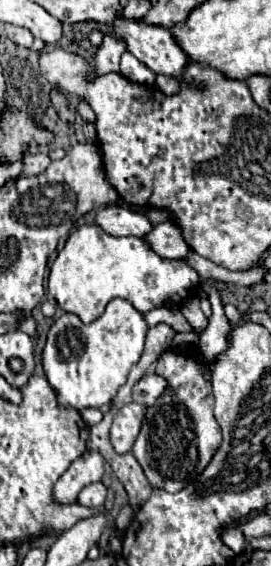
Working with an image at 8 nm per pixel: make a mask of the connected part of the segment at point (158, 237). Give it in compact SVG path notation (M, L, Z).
M162 222L156 224L146 236L144 242L162 258L170 260L182 260L188 254L188 246L182 238L182 232L174 222Z

